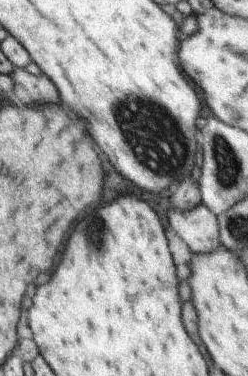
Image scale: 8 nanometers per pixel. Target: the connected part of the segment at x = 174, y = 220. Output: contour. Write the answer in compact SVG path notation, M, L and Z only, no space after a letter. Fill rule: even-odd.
M204 204L186 211L170 207L167 216L168 225L177 233L176 237L186 242L193 254L208 253L221 245L217 215Z

